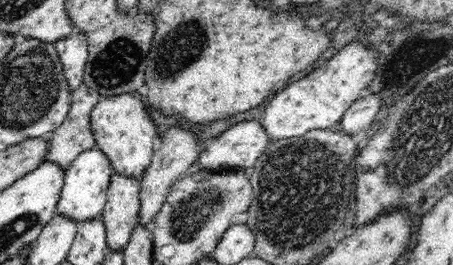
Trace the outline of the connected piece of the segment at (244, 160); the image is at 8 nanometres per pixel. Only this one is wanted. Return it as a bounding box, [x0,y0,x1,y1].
[190,118,271,172]

